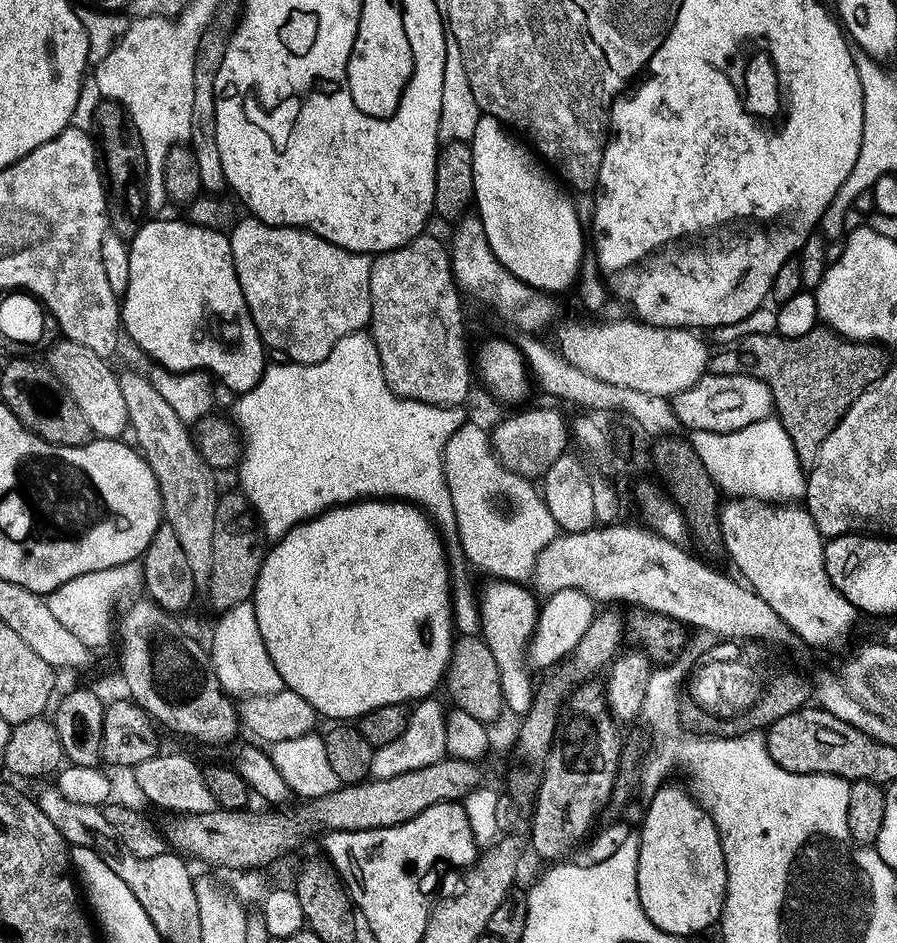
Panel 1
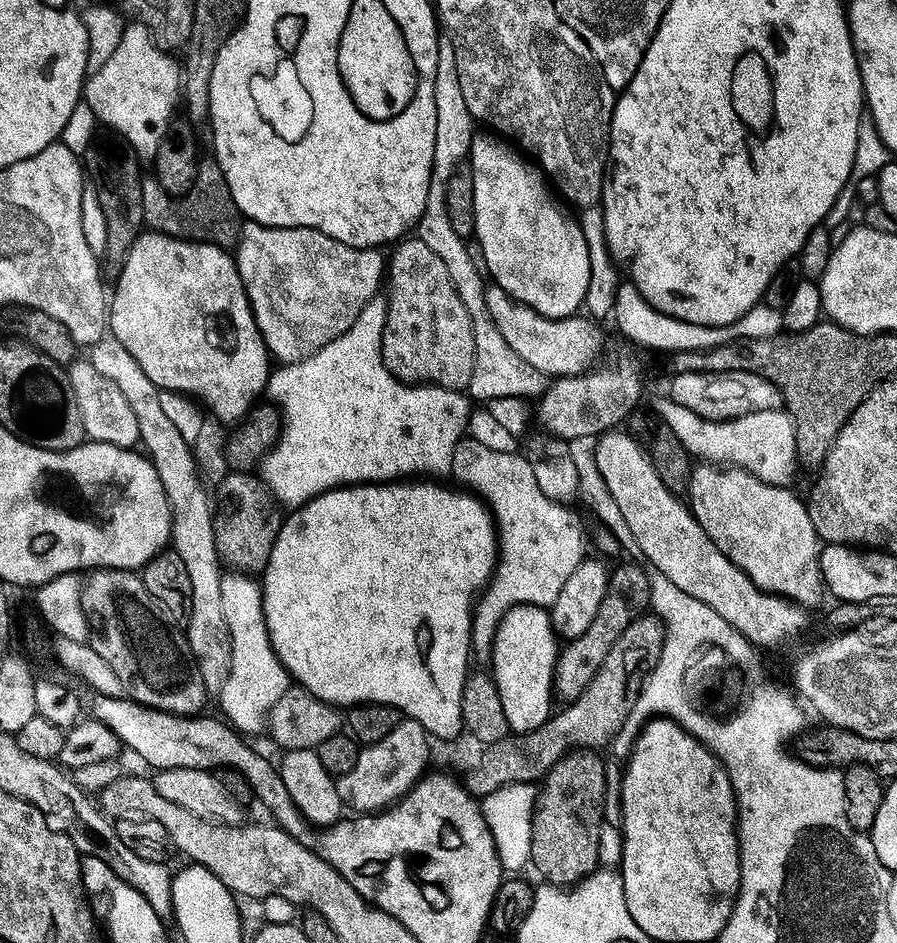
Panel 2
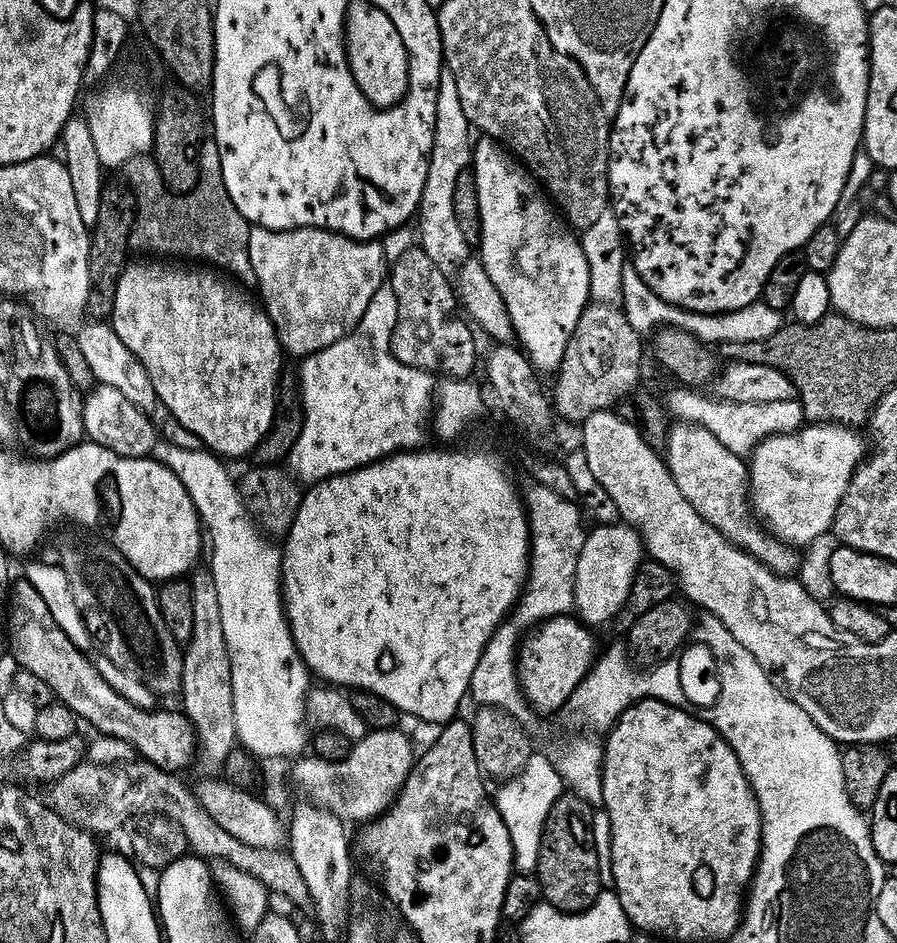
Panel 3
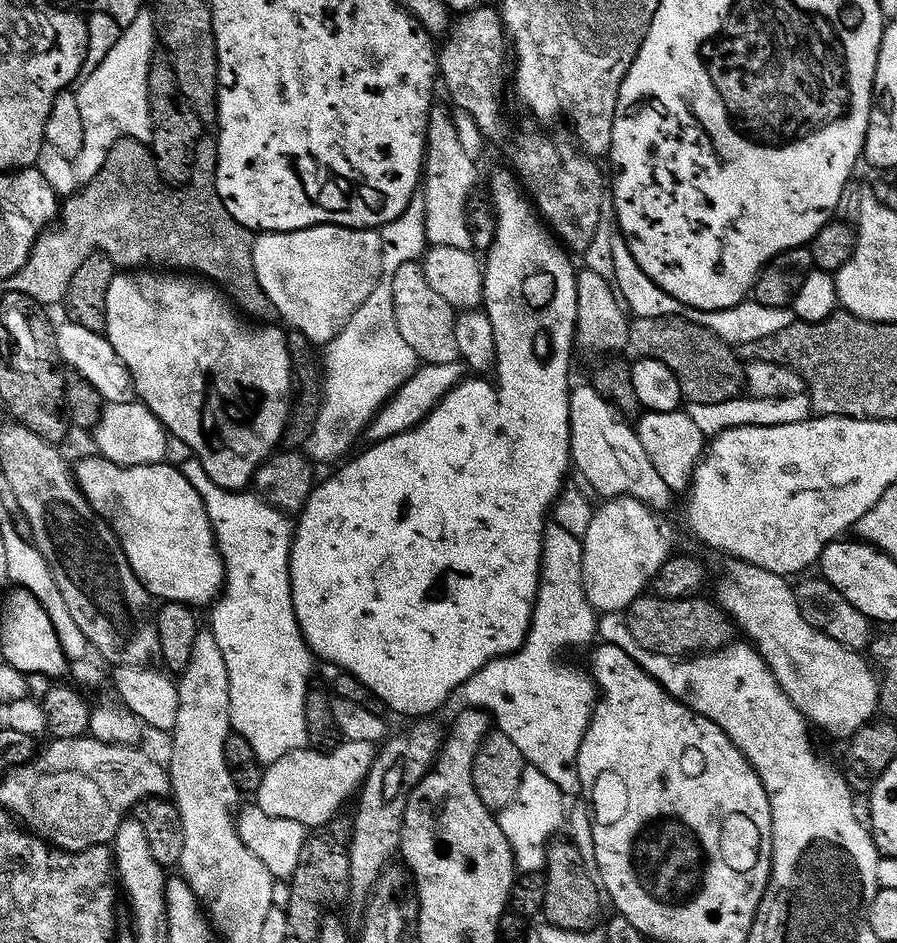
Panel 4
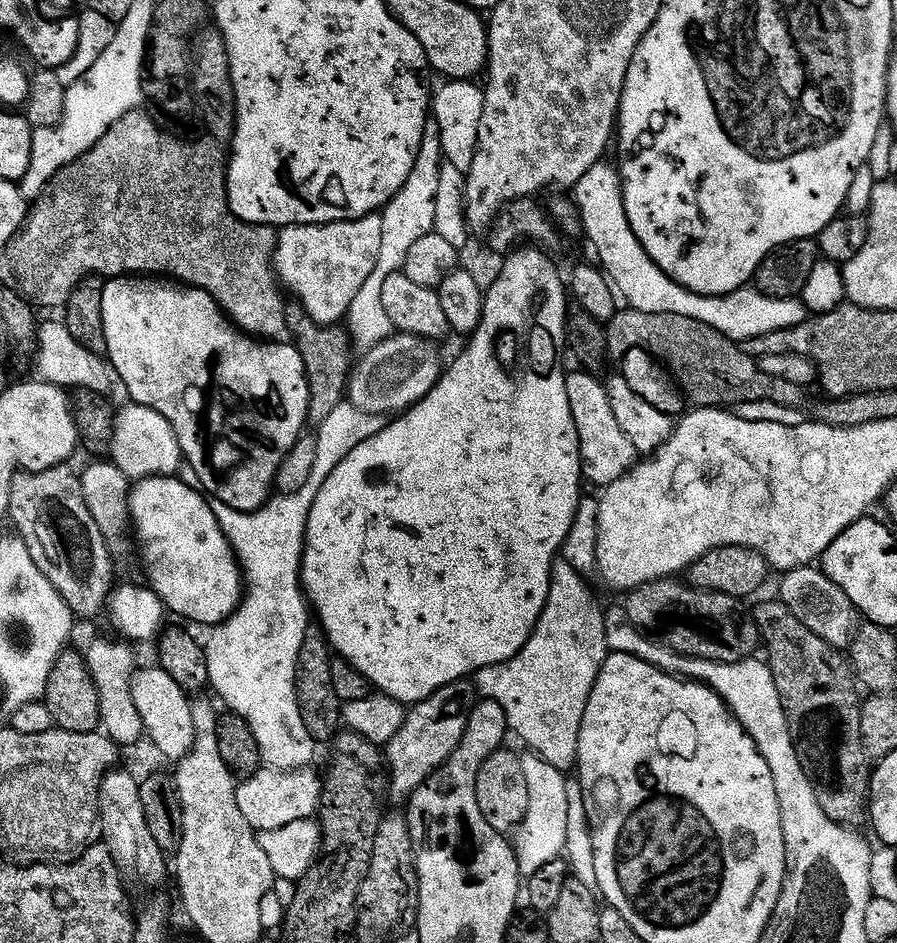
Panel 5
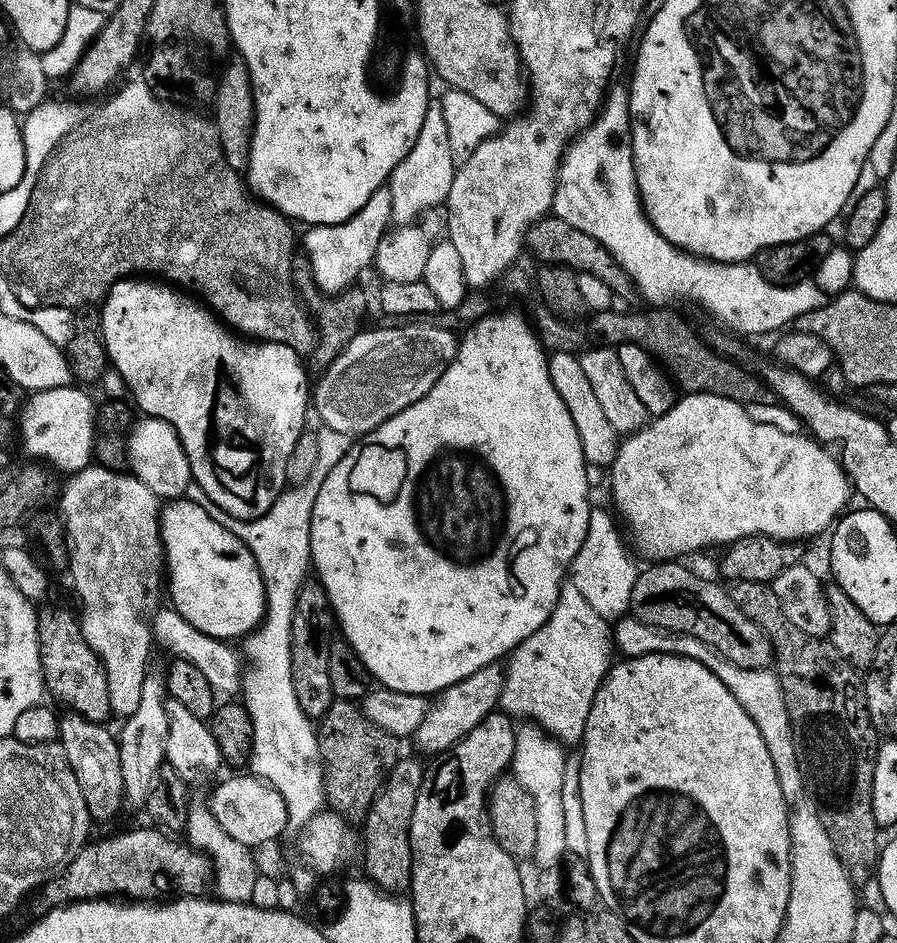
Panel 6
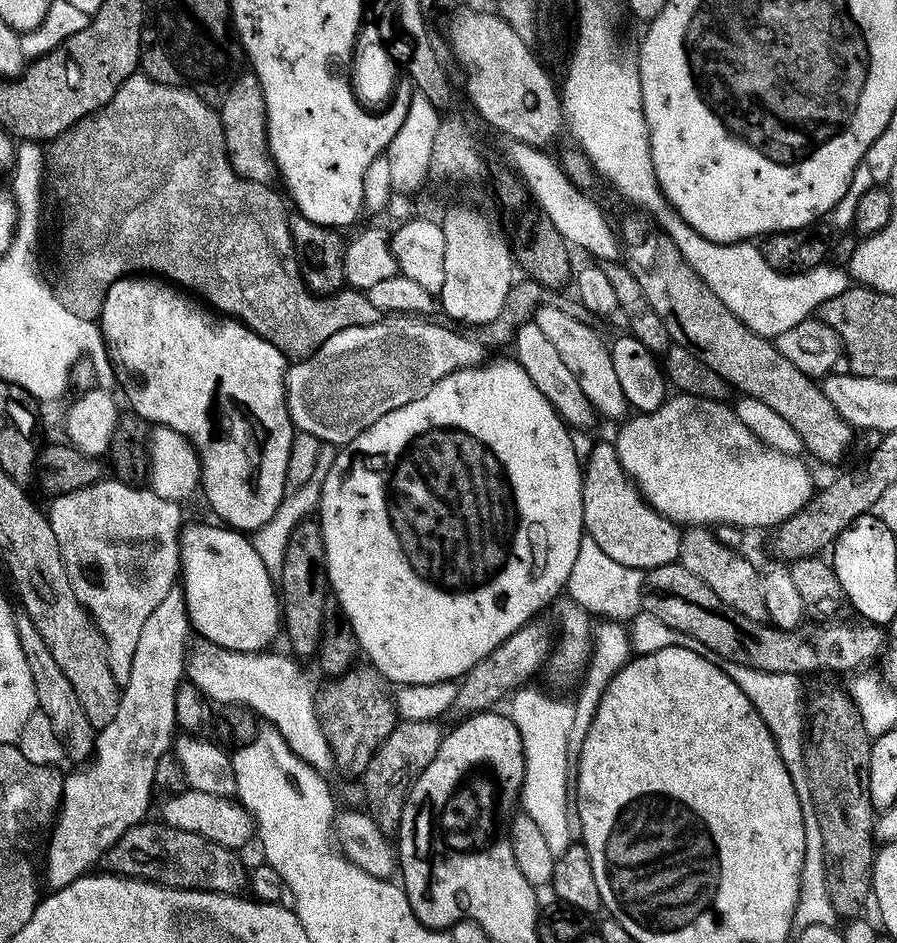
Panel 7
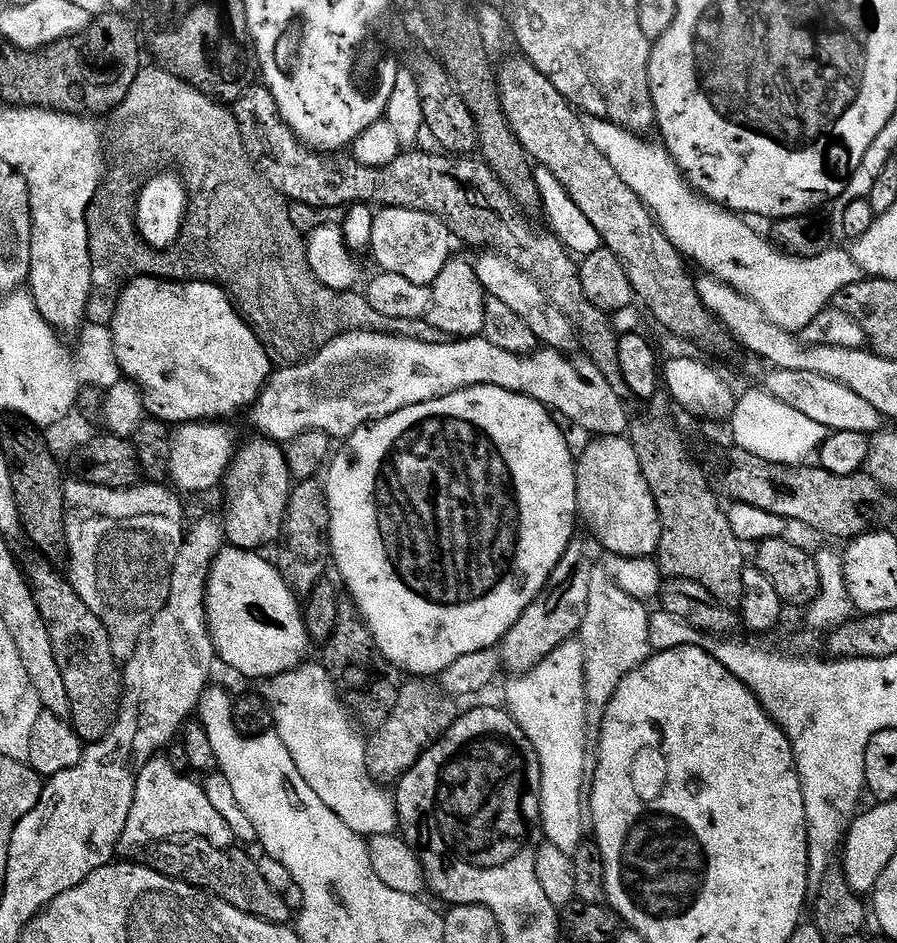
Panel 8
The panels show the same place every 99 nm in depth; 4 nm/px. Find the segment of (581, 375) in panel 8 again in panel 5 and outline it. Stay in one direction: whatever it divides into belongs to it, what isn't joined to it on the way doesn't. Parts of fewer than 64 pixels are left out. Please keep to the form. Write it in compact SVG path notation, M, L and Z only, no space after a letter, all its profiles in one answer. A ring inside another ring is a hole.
M393 331L382 342L367 349L360 361L355 361L348 378L347 403L363 412L396 414L416 403L436 385L442 371L437 341L409 332Z

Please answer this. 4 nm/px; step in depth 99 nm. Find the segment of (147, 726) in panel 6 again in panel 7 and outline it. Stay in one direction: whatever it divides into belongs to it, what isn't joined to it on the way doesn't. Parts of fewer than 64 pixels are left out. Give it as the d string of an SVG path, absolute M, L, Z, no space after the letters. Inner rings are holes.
M179 587L172 588L158 604L158 610L150 614L146 626L142 626L134 662L130 664L130 678L122 686L114 722L99 729L90 763L64 776L64 799L48 840L49 889L64 888L85 875L91 864L99 860L101 863L107 857L126 830L147 817L144 815L156 788L154 770L158 770L158 758L170 751L178 732L174 698L186 680L188 635L191 637L193 632L188 609L184 607L184 593Z

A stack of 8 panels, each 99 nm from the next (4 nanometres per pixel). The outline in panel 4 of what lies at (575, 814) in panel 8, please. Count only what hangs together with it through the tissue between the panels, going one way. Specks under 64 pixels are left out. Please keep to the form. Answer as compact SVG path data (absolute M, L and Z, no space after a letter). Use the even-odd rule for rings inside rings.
M528 766L522 774L518 794L514 794L514 802L499 809L500 829L510 842L512 857L516 859L517 869L521 873L538 872L545 867L550 847L548 839L559 830L564 820L564 800L565 793L557 784L546 778L546 774Z

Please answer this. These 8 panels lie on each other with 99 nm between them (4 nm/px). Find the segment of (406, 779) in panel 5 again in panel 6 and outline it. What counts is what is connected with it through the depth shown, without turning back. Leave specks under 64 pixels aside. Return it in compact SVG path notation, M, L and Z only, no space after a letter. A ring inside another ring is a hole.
M499 663L487 664L482 666L482 670L474 670L474 674L454 682L438 693L428 707L426 718L422 718L418 730L410 738L411 743L416 743L416 748L420 752L447 752L462 737L470 734L474 726L478 726L488 715L497 711L503 689L504 668Z

